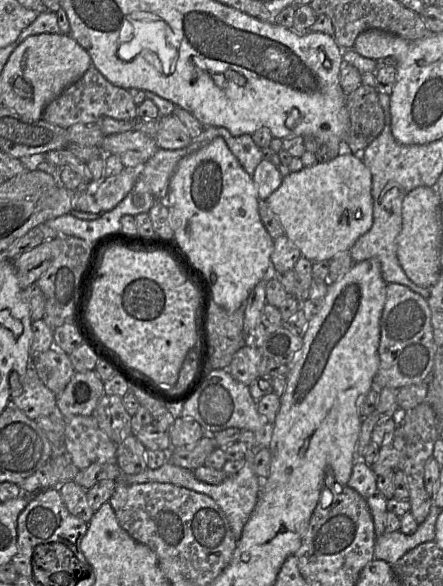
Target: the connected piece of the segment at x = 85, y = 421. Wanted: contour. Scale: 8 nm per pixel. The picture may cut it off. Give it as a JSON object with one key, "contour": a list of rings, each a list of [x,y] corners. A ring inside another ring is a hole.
{"contour":[[[77,415],[65,420],[67,421],[64,440],[65,452],[78,470],[84,470],[94,463],[117,463],[117,448],[119,444],[114,443],[99,428],[93,415]]]}

